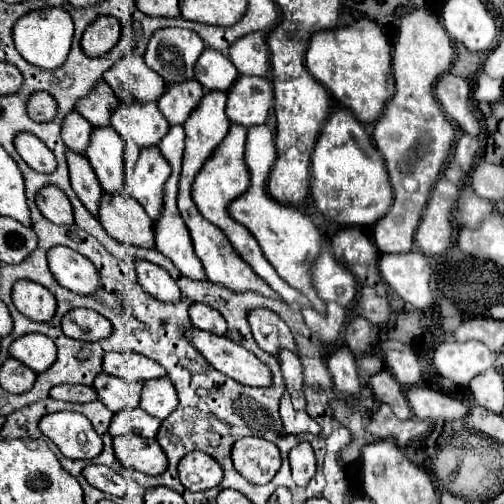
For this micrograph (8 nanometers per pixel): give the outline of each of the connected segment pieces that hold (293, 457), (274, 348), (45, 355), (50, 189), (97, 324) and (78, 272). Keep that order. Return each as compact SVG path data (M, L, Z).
M299 442L291 452L289 452L289 462L291 462L291 472L293 480L297 486L307 486L309 480L315 474L315 456L311 450L309 442Z
M253 310L249 312L249 324L253 338L261 350L277 356L281 350L291 350L297 354L297 346L289 326L271 310Z
M29 334L29 336L17 338L11 344L9 354L15 360L29 366L35 374L41 374L49 370L51 364L55 362L55 344L51 338L43 334Z
M45 186L37 194L37 208L53 224L61 224L61 226L71 226L73 224L73 208L71 208L71 202L55 186Z
M75 308L75 310L67 312L61 326L69 338L85 340L85 342L109 338L113 332L111 322L107 318L103 318L101 314L97 314L95 310L89 310L89 308Z
M55 246L49 250L47 258L55 280L63 288L79 296L93 296L101 290L101 276L97 268L79 252L65 246Z

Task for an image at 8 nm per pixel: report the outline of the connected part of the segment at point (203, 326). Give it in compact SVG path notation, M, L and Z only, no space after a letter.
M193 304L189 308L189 318L191 318L193 326L199 328L199 330L207 330L207 332L213 332L217 336L223 336L227 332L225 318L215 308L211 308L211 306Z

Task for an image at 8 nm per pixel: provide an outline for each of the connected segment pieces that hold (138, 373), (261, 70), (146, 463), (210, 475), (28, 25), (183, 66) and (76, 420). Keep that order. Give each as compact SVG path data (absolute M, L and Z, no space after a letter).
M109 352L103 358L103 372L119 376L123 380L147 382L153 378L167 376L165 368L151 358L137 352Z
M253 32L253 36L241 38L233 44L233 48L229 48L229 60L235 64L239 74L265 78L269 70L269 48L265 34Z
M125 434L113 438L113 448L125 468L133 468L149 476L159 476L167 470L167 456L157 440L149 440L139 434Z
M189 452L179 462L179 480L189 492L203 492L221 484L223 468L205 452Z
M47 8L47 10L35 10L29 12L29 16L23 16L15 28L13 28L13 40L15 48L25 60L41 70L55 72L65 64L65 58L71 48L73 40L73 20L63 8Z
M169 28L153 34L143 58L145 64L165 80L165 84L181 84L195 78L195 62L203 50L205 44L195 32Z
M79 412L47 414L39 422L41 432L55 442L63 456L71 460L91 460L103 450L103 440L91 422Z

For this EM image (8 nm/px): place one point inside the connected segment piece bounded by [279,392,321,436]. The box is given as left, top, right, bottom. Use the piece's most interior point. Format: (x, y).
(295, 423)

